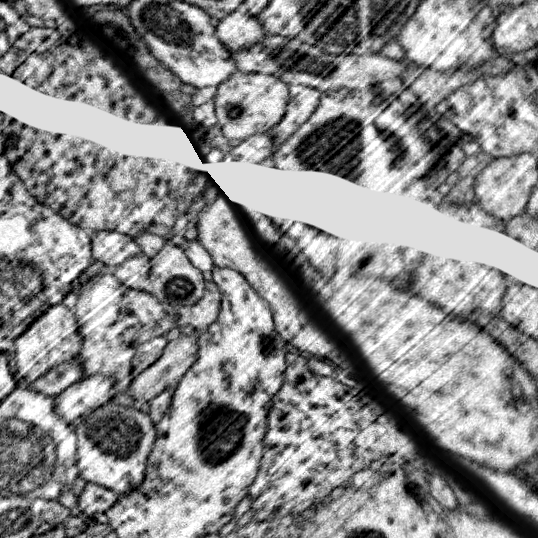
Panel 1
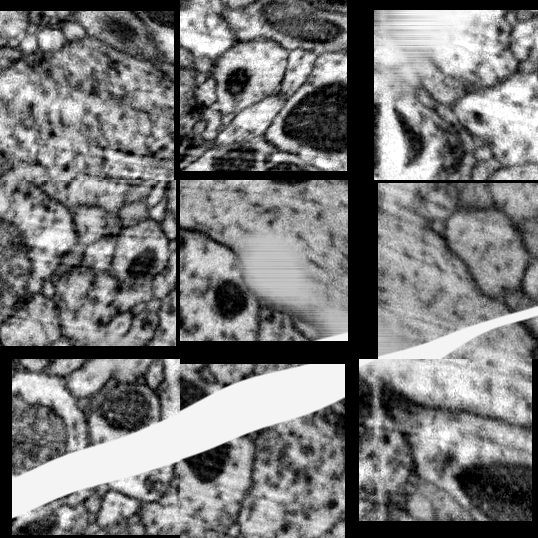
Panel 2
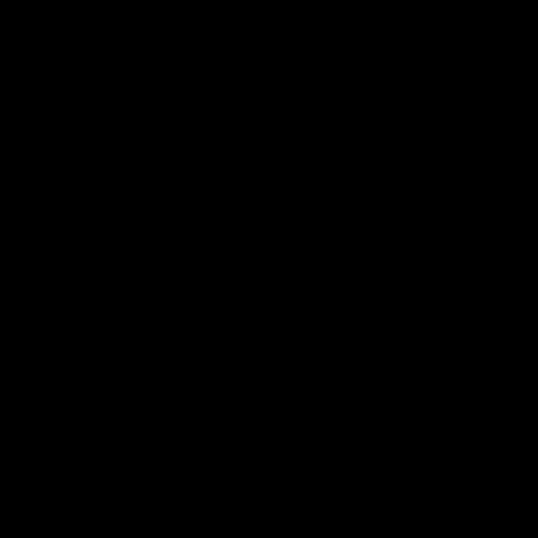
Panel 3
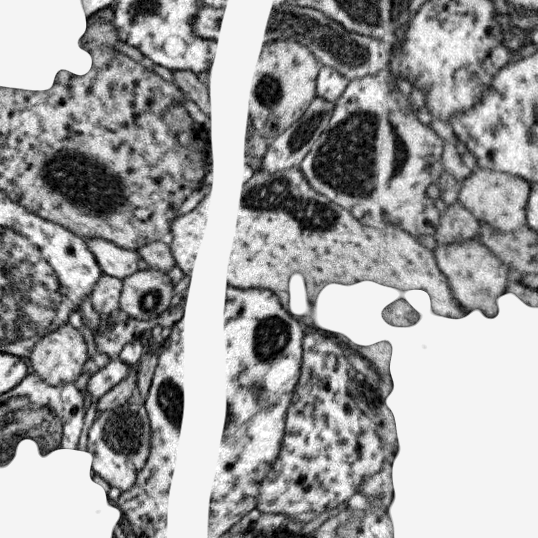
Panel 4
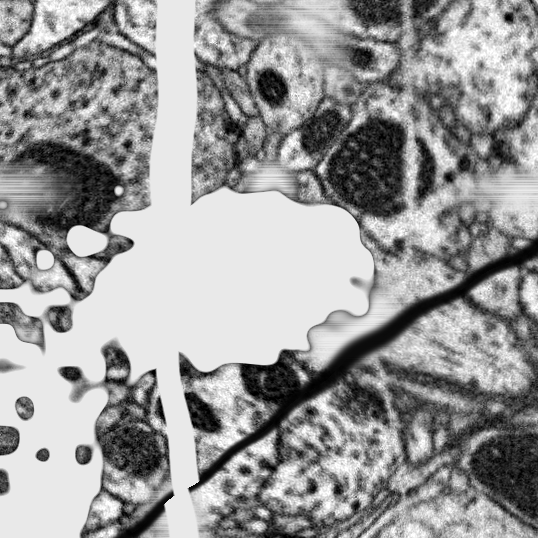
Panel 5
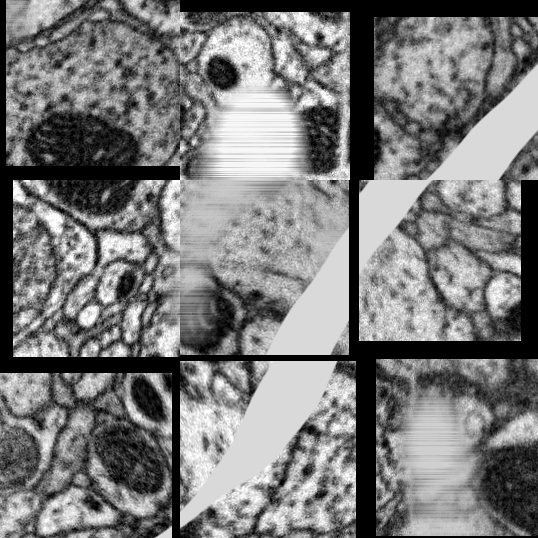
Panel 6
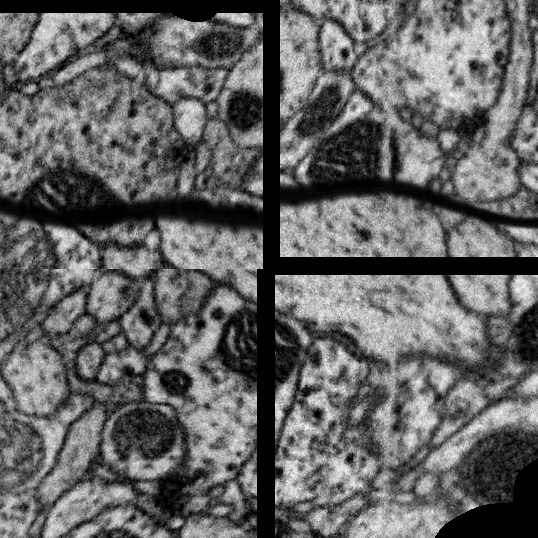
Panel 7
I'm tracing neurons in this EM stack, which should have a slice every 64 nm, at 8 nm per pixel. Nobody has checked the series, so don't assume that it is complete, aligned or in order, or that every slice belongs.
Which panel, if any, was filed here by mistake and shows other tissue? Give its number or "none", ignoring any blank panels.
none

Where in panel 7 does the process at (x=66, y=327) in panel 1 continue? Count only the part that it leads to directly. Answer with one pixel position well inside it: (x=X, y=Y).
(x=36, y=374)

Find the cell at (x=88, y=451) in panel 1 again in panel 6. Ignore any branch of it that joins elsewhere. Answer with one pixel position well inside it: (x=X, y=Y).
(x=128, y=472)

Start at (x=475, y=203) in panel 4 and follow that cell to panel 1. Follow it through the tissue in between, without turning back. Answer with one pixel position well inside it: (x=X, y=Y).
(x=504, y=189)

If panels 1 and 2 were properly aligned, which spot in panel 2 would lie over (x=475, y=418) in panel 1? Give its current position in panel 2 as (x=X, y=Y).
(x=492, y=373)

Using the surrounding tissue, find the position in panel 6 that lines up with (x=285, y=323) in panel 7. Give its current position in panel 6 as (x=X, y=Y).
(x=224, y=294)

